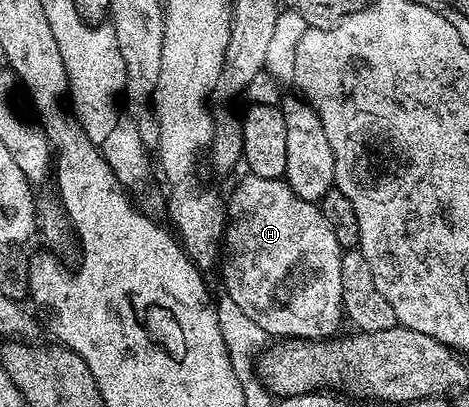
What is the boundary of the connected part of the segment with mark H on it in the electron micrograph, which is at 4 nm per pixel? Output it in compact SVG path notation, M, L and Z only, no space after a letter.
M249 174L243 177L230 200L228 196L230 221L220 249L225 295L271 337L300 340L333 337L344 320L340 290L340 262L344 249L336 242L336 234L332 234L328 222L324 222L321 207L315 201L300 198L285 179L256 178Z

